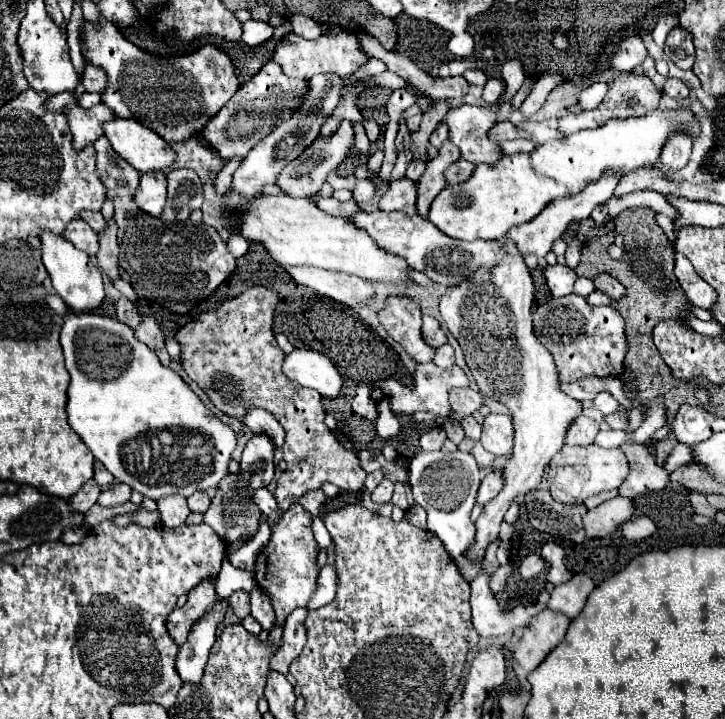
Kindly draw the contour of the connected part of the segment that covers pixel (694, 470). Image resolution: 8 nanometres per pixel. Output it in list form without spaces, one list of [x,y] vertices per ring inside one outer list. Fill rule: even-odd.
[[[680,466],[670,474],[670,480],[682,484],[690,492],[700,492],[702,496],[706,496],[706,478],[708,474],[700,466]]]

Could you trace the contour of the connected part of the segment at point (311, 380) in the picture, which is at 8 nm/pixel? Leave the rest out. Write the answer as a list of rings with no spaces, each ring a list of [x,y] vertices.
[[[296,348],[284,360],[284,374],[304,388],[314,388],[326,398],[338,398],[342,390],[342,376],[330,358],[320,352]]]

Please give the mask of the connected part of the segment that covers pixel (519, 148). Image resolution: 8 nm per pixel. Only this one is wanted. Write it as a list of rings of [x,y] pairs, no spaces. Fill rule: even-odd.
[[[512,140],[512,142],[504,142],[500,144],[504,154],[520,154],[520,152],[534,152],[536,144],[532,144],[530,140]]]

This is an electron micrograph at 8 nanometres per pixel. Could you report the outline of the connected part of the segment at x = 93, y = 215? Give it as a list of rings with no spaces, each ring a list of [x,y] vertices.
[[[88,210],[88,212],[82,212],[80,218],[82,218],[86,224],[90,224],[90,226],[94,228],[94,232],[102,232],[104,226],[106,226],[106,220],[104,220],[102,212],[92,212],[92,210]]]

